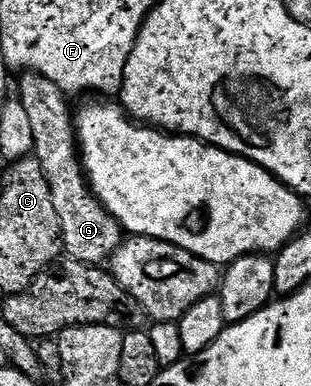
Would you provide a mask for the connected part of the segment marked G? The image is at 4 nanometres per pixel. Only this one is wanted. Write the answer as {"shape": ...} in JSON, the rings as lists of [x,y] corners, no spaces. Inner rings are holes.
{"shape":[[[21,71],[18,98],[26,106],[30,127],[34,129],[34,158],[39,161],[50,186],[50,198],[54,198],[54,210],[58,210],[58,222],[64,235],[62,244],[73,257],[85,264],[99,265],[107,261],[126,239],[121,222],[107,211],[89,185],[85,167],[78,151],[77,121],[74,108],[68,105],[69,97],[46,74]]]}

